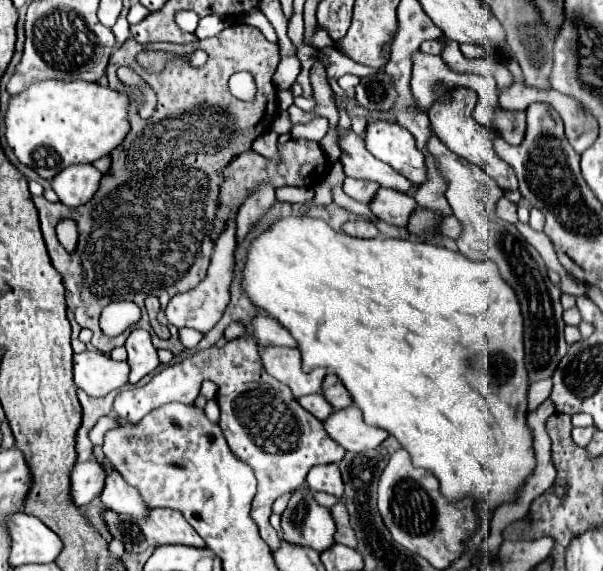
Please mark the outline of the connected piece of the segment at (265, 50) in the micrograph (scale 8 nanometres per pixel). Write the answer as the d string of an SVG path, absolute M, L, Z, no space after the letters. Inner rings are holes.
M234 24L224 28L218 36L200 40L198 44L166 44L166 42L156 42L156 44L140 44L134 38L128 38L120 48L114 50L110 56L108 64L108 82L112 90L124 92L124 84L118 80L116 70L118 66L130 66L134 68L158 94L158 110L154 118L142 120L140 116L130 116L130 134L126 136L124 144L120 144L112 152L112 168L110 172L102 178L100 190L94 194L94 198L78 208L68 208L60 202L52 204L44 196L34 198L34 204L40 212L40 224L42 224L42 234L44 242L50 254L50 260L54 268L62 274L64 286L66 286L66 304L76 312L76 320L80 326L90 328L94 332L92 336L92 346L104 354L110 354L116 346L124 346L128 332L116 338L108 338L102 334L98 326L98 316L104 306L108 306L114 300L132 300L142 308L142 318L134 328L144 328L152 334L150 322L144 314L144 300L146 296L156 296L160 298L161 309L158 314L160 323L170 328L172 336L170 340L160 340L158 336L152 336L152 342L156 348L168 348L174 354L180 354L184 350L178 328L169 324L165 315L166 304L172 298L172 294L178 292L188 292L196 288L204 278L210 264L210 256L214 252L214 242L210 238L210 232L214 228L214 218L216 218L216 206L220 202L220 186L222 186L222 170L230 160L240 156L242 152L248 152L252 148L252 142L266 130L270 130L270 124L278 112L278 90L272 84L272 74L280 62L278 46L268 42L264 34L246 24ZM156 46L162 52L172 54L172 58L166 62L164 70L158 74L152 74L144 70L136 62L136 54L144 50L152 50ZM196 48L202 48L208 52L208 62L202 68L194 68L188 64L186 56L190 56ZM238 70L248 70L258 86L256 100L252 102L242 102L234 98L228 90L228 76L238 72ZM72 218L78 226L78 246L74 252L66 252L62 244L56 238L54 226L64 220Z

